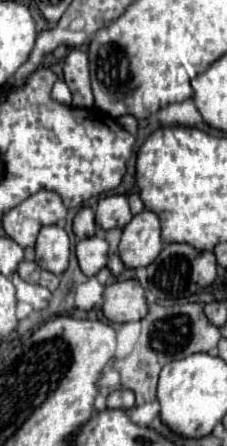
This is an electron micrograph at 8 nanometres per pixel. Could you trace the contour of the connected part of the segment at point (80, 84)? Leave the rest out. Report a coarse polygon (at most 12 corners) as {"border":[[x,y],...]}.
{"border":[[72,48],[64,62],[64,80],[72,106],[90,108],[88,54]]}

